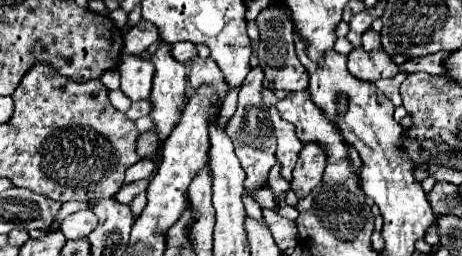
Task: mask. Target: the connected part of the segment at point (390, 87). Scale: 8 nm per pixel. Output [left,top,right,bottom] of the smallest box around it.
[376,73,406,107]

